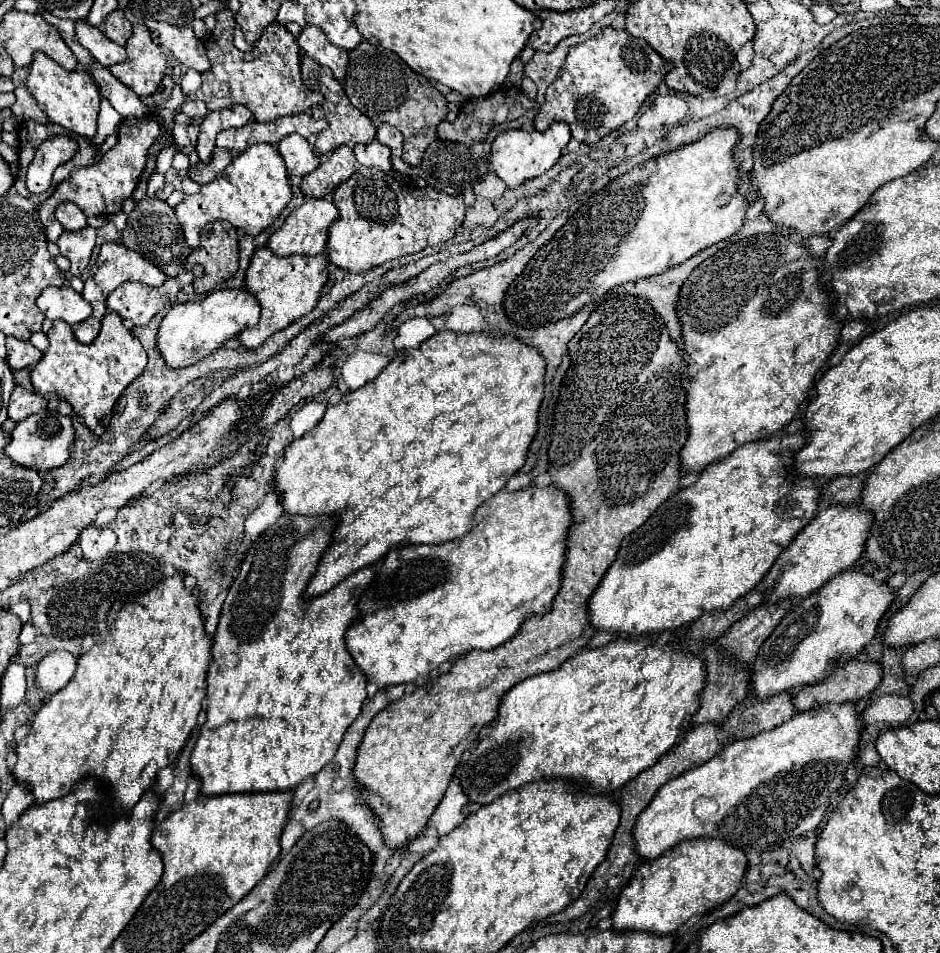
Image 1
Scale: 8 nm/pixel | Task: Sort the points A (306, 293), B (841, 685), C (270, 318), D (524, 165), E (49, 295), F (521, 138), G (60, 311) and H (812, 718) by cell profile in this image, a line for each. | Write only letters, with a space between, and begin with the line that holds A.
A C
B
D F
E G
H

